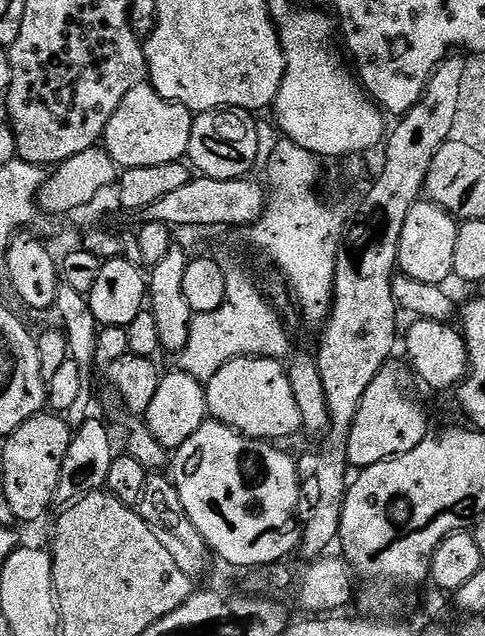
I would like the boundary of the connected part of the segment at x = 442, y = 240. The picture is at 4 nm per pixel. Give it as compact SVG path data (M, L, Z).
M428 199L417 200L411 211L407 211L407 223L403 223L403 235L399 239L397 263L400 272L411 279L419 279L419 283L444 286L445 280L454 276L458 228L458 218L450 215L446 209Z

